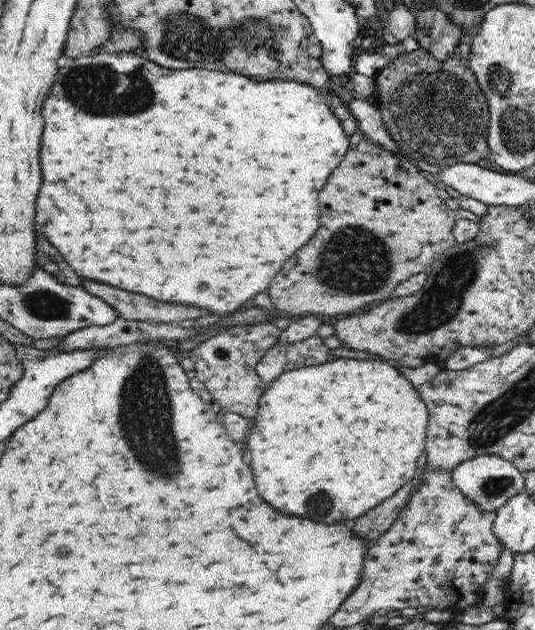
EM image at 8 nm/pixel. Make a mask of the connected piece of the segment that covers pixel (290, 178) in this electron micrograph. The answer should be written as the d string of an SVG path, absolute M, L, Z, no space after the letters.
M134 51L93 52L76 57L70 66L59 68L41 106L44 134L40 146L40 164L44 182L36 202L36 224L40 226L44 238L56 246L62 258L82 278L110 284L128 292L146 294L164 302L194 304L222 317L232 314L259 292L269 290L270 282L282 264L316 234L320 218L318 192L325 185L330 172L340 166L351 145L342 129L341 120L328 107L328 97L331 95L331 91L322 94L312 86L296 81L258 82L258 79L248 75L222 74L216 70L164 68Z

